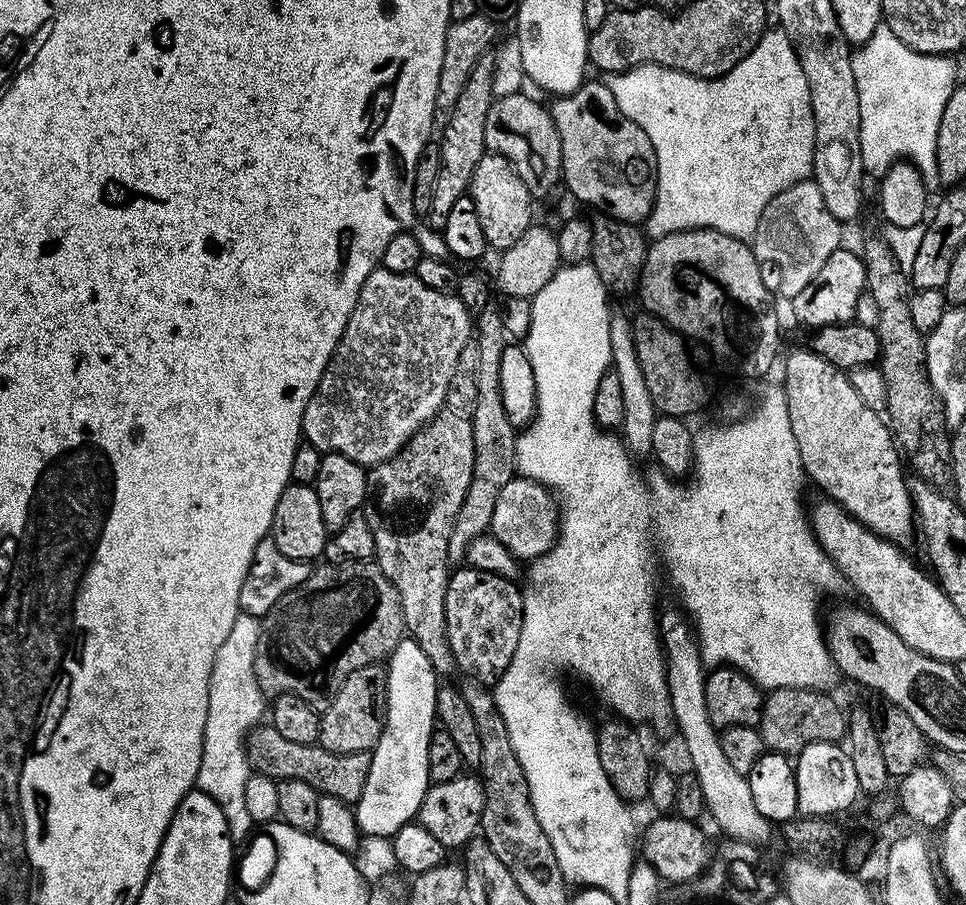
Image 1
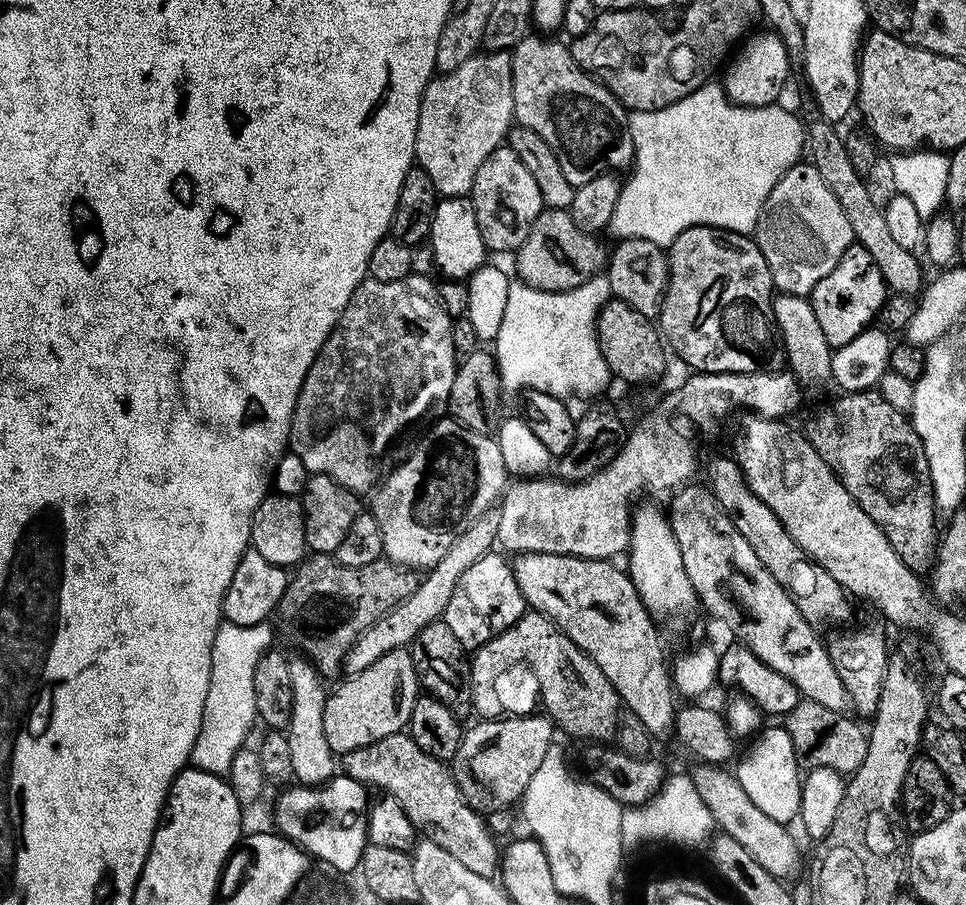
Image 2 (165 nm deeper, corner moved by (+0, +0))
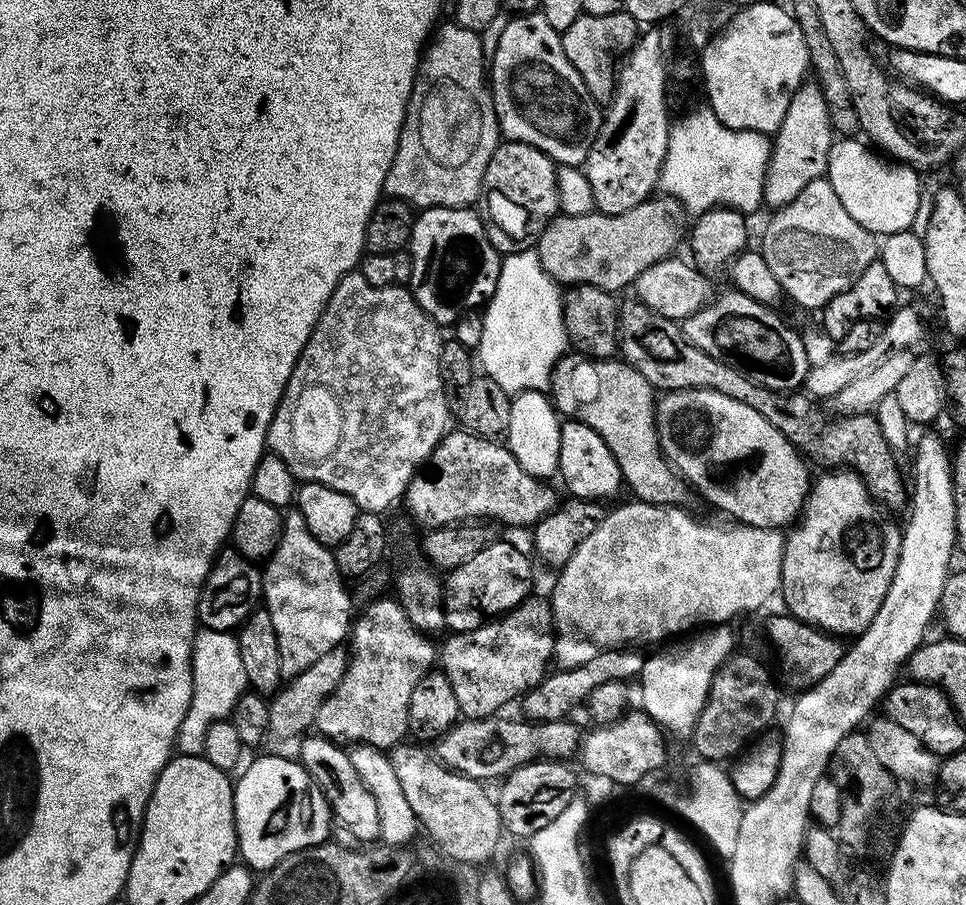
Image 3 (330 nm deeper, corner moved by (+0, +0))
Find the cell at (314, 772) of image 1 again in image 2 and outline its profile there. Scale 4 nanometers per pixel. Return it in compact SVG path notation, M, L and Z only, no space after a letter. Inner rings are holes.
M407 731L395 732L390 734L390 738L378 738L378 742L370 742L370 746L358 746L358 750L343 753L342 772L369 789L381 788L381 793L394 797L403 808L407 808L410 822L418 825L421 833L431 834L436 844L442 846L446 854L454 854L454 858L458 858L458 862L462 862L466 870L492 874L492 871L495 873L501 867L502 852L499 847L496 849L497 837L488 831L485 817L475 812L466 802L466 798L462 798L462 790L458 790L451 767L445 761L435 760L430 754L418 750ZM420 812L424 812L428 820L421 822ZM432 820L440 820L440 824L435 824Z

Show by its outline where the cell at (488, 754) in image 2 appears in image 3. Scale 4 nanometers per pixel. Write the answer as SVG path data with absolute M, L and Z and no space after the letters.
M639 647L607 648L594 654L594 658L590 658L590 662L586 662L582 666L556 670L556 673L553 671L539 684L532 685L530 691L523 697L523 700L525 699L525 714L523 715L532 722L562 720L569 715L568 711L571 708L576 708L579 704L581 707L587 701L590 690L594 690L594 686L602 686L602 682L635 681L643 670L646 659L645 653L640 653L636 648Z

